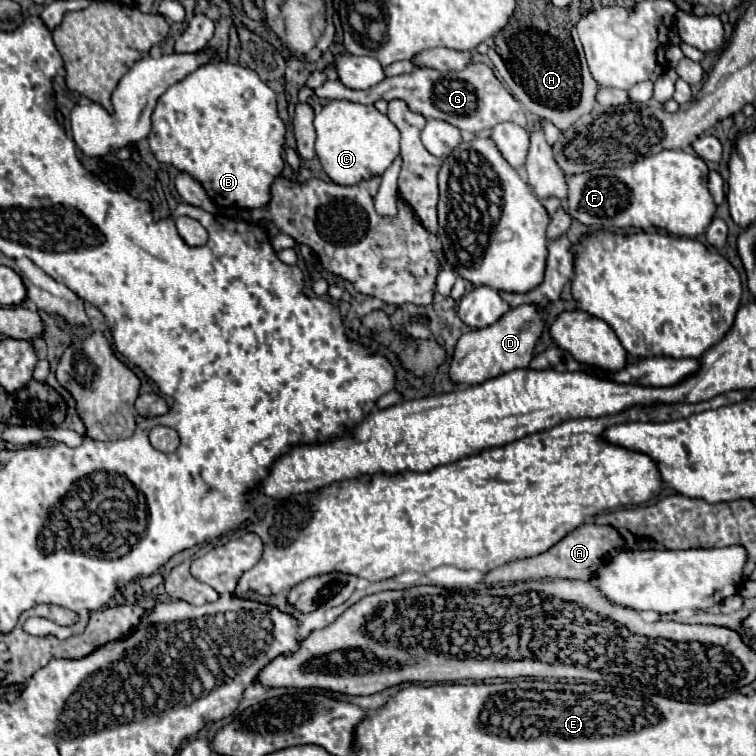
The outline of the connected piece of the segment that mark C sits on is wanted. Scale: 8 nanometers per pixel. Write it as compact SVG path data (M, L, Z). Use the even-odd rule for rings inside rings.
M330 101L316 115L314 127L318 133L316 155L326 175L336 185L356 185L358 181L366 179L366 173L368 177L384 175L384 171L400 155L398 129L374 105L362 105L352 101Z

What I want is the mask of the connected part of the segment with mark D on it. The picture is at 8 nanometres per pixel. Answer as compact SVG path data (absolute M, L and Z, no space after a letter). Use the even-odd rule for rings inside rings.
M526 303L526 305L510 309L494 325L462 335L456 345L452 365L450 365L452 381L476 385L492 377L498 377L502 373L508 373L512 369L526 369L534 357L534 347L538 339L542 337L544 325L546 325L546 315L544 315L542 305Z

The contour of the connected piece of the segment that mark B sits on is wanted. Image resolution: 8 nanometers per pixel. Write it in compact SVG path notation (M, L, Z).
M210 63L168 87L158 99L152 113L148 143L158 161L172 165L178 171L192 173L216 205L256 209L270 201L270 185L284 169L284 133L286 127L276 111L276 95L266 83L260 81L256 71L236 63Z

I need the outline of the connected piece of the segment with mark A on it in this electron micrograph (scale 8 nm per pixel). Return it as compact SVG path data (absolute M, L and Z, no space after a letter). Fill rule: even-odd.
M584 523L580 527L576 527L574 531L570 531L564 539L560 539L556 545L552 545L546 553L540 553L536 557L528 557L528 559L518 559L518 561L510 561L506 565L500 565L498 569L492 569L486 573L484 583L486 585L494 585L494 583L524 583L528 579L556 579L556 577L564 577L564 579L590 579L594 569L600 567L604 557L614 557L616 553L620 553L622 547L622 539L620 535L612 529L612 527L600 527L594 523Z

